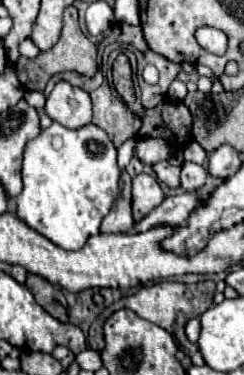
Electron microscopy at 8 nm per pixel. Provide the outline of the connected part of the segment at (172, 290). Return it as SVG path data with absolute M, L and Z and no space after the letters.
M203 280L197 284L181 284L181 282L157 282L151 286L143 286L139 292L131 294L125 298L125 308L131 308L137 312L137 316L141 316L143 320L149 320L157 326L161 326L163 330L167 330L169 334L173 334L173 338L179 344L179 350L185 356L193 356L199 346L189 342L185 336L185 324L189 318L201 316L211 304L213 304L213 294L215 294L215 282L213 280Z

